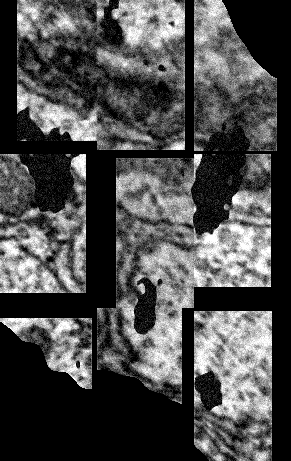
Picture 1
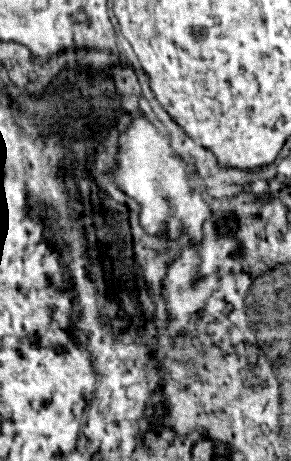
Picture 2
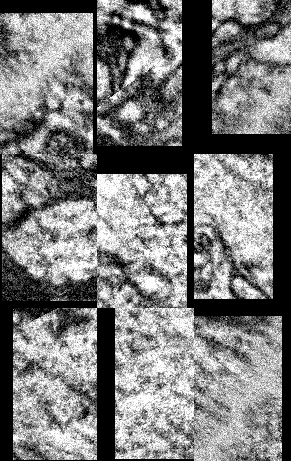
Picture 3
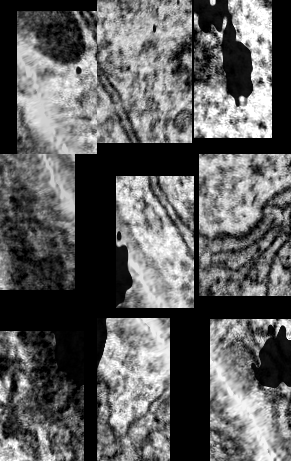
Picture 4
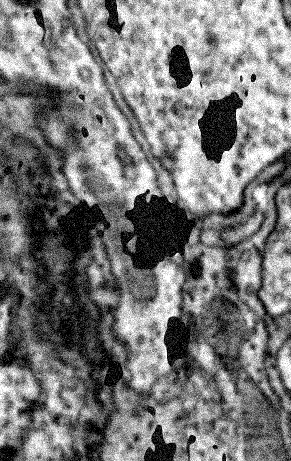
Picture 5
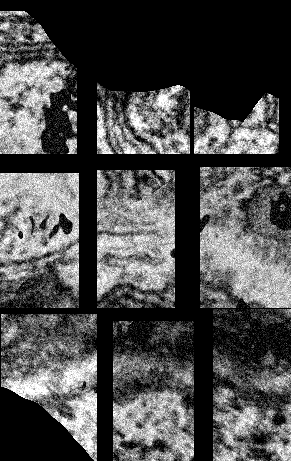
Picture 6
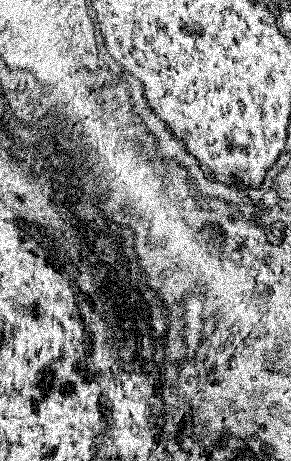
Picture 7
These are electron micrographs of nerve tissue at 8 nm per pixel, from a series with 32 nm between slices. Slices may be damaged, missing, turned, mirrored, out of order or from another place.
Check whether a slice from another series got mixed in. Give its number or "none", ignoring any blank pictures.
3

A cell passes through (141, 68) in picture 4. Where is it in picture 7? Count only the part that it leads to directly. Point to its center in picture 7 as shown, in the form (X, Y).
(214, 65)

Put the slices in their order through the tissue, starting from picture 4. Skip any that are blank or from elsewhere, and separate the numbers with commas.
4, 5, 1, 6, 2, 7

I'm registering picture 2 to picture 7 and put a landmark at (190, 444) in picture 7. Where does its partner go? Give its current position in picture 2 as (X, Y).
(174, 429)

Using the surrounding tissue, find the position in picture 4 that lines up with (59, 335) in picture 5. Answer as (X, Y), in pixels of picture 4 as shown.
(61, 396)

